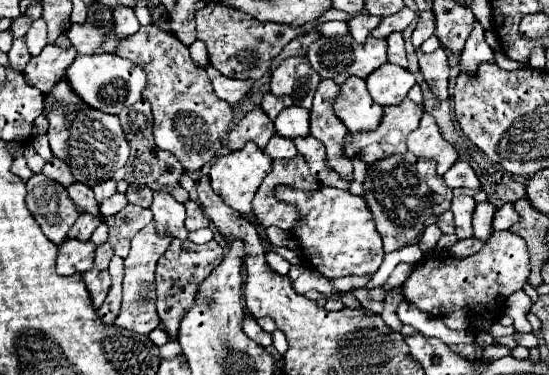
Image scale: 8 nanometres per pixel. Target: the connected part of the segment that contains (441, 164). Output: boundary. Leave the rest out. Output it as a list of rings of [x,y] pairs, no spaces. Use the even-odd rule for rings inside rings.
[[[423,113],[421,125],[409,133],[407,147],[417,157],[427,157],[437,161],[437,175],[445,175],[447,169],[457,161],[457,151],[451,143],[441,137],[441,131],[435,119],[429,113]]]

